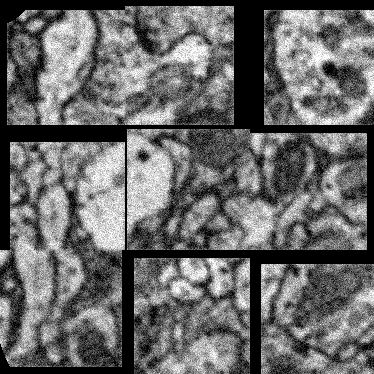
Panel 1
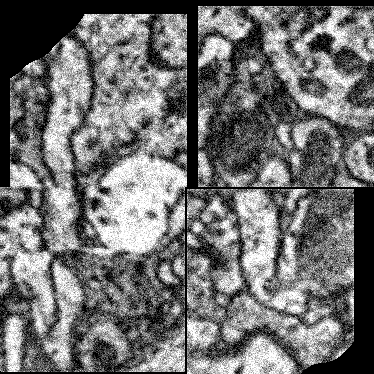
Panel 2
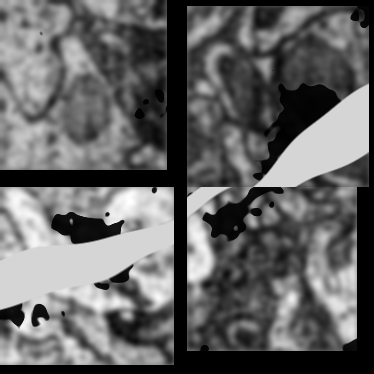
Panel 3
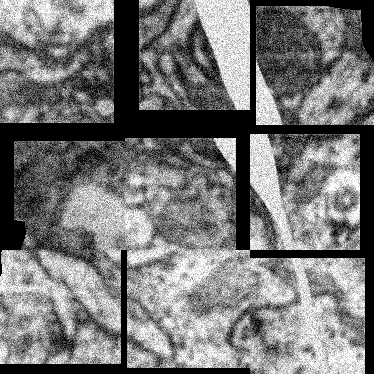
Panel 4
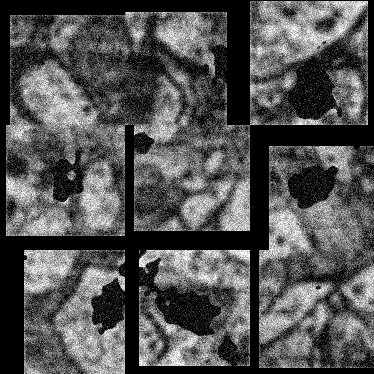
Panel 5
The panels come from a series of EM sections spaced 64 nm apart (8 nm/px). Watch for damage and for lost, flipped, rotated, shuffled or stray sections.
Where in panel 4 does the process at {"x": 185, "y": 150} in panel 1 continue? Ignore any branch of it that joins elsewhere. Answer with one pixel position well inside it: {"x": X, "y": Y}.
{"x": 138, "y": 231}

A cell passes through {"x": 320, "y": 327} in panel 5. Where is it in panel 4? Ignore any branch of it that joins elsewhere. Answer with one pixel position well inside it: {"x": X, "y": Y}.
{"x": 9, "y": 267}

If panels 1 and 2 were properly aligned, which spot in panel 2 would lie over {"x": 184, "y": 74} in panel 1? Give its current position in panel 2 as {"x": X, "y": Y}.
{"x": 208, "y": 73}

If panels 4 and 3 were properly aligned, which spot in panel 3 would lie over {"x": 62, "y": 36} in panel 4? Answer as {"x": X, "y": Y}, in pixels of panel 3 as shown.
{"x": 346, "y": 249}

